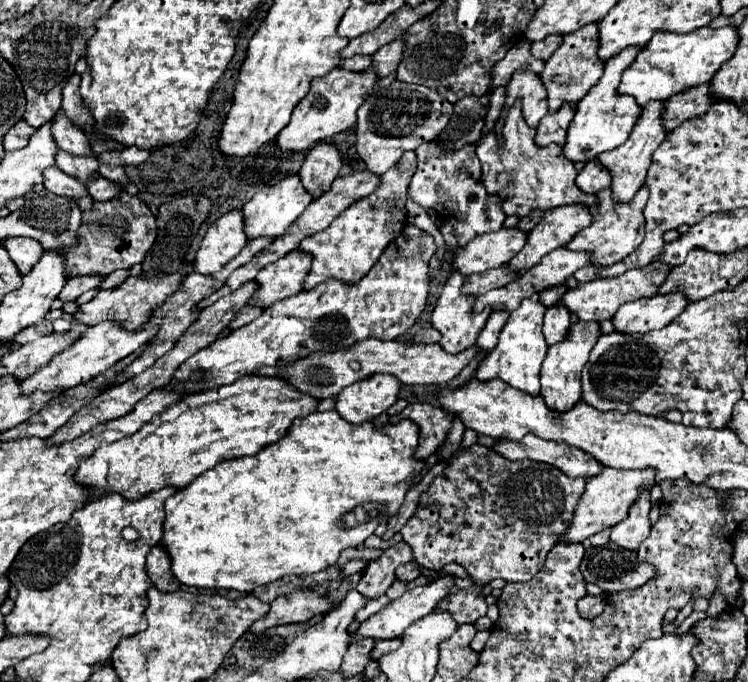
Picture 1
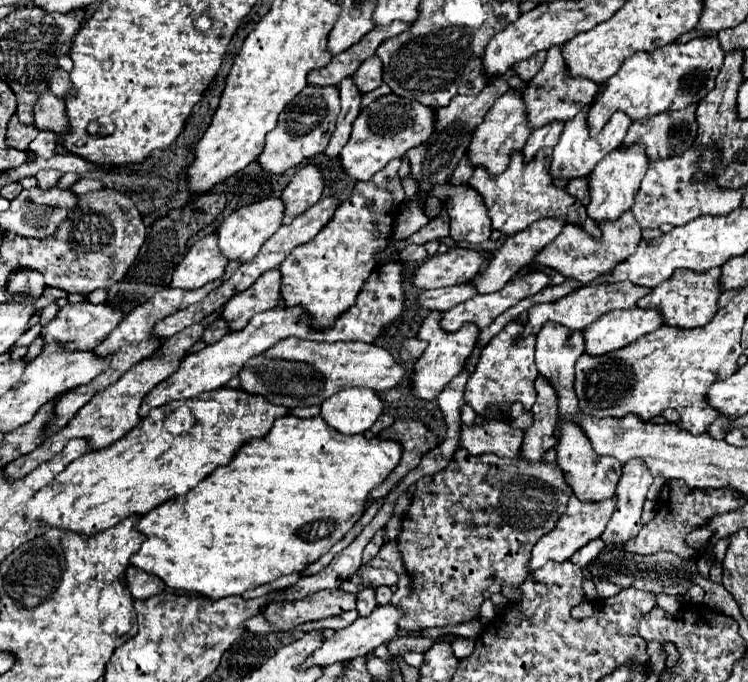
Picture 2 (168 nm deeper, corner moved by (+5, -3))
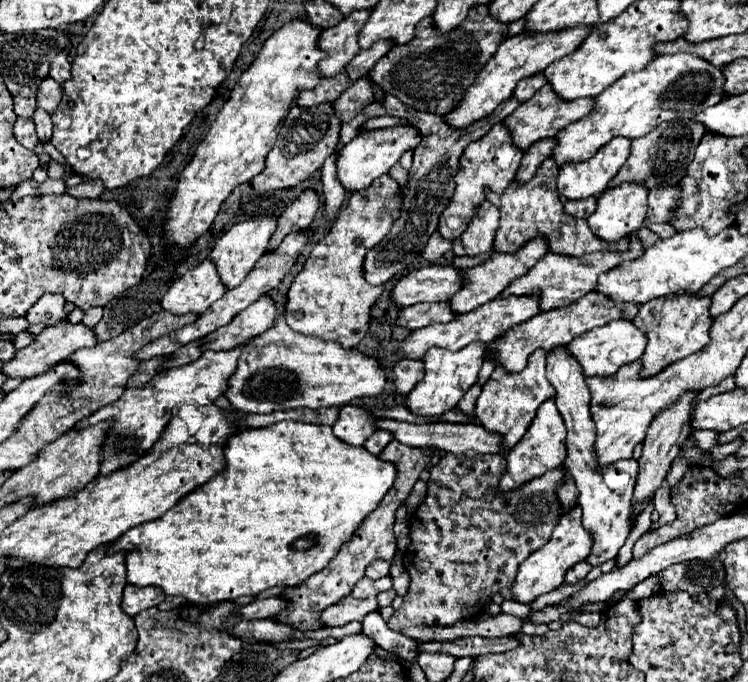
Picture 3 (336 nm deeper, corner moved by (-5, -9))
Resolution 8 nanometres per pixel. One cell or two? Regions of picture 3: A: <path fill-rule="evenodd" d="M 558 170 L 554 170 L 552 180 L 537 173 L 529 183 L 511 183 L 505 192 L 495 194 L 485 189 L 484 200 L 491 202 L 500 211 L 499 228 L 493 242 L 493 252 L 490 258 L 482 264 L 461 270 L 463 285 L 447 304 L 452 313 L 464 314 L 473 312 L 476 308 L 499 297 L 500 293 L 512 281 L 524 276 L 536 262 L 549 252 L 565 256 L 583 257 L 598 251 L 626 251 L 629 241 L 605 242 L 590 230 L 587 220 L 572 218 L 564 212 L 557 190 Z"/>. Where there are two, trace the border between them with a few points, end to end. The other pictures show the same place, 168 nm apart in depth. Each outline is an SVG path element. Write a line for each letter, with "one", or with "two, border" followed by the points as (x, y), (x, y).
A: two, border (548, 250), (544, 240), (540, 236), (536, 236), (513, 253), (494, 251)

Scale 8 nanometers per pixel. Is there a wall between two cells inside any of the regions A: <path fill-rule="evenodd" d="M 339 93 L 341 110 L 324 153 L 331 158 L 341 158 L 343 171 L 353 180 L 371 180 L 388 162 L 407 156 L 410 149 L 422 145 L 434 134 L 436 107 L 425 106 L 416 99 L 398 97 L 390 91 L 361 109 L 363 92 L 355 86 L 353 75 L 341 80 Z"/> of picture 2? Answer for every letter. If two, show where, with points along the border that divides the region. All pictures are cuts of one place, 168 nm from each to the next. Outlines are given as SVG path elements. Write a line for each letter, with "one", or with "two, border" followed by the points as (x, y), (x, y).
A: two, border (361, 109), (352, 123), (351, 133), (341, 148), (339, 156)

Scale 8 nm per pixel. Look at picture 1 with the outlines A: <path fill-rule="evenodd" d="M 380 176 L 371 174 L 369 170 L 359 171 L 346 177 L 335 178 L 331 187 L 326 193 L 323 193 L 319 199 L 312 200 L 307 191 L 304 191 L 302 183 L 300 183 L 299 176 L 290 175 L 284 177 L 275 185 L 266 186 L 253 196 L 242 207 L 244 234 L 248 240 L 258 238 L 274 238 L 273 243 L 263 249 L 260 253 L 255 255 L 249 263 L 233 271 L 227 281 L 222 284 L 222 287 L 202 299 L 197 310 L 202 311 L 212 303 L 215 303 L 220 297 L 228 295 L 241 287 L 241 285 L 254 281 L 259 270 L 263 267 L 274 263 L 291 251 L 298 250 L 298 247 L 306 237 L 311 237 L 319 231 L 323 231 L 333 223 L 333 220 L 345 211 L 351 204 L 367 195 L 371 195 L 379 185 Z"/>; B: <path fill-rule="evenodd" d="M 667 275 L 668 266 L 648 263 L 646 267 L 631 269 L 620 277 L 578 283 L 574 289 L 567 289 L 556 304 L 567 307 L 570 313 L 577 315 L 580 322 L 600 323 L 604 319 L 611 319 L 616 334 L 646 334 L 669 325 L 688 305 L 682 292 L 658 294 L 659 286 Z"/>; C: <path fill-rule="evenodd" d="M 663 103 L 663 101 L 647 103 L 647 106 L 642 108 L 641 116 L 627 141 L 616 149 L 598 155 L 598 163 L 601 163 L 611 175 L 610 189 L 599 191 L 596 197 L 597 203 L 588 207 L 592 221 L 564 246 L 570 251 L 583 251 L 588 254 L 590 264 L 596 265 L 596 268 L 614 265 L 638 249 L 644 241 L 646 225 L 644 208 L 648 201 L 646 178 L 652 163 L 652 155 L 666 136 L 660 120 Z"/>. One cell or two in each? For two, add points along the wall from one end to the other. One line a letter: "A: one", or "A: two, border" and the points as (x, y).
A: two, border (312, 200), (289, 226), (278, 237), (274, 238)
B: two, border (658, 294), (625, 302), (616, 310), (611, 319)
C: two, border (645, 186), (627, 202), (615, 202), (610, 196), (610, 189)

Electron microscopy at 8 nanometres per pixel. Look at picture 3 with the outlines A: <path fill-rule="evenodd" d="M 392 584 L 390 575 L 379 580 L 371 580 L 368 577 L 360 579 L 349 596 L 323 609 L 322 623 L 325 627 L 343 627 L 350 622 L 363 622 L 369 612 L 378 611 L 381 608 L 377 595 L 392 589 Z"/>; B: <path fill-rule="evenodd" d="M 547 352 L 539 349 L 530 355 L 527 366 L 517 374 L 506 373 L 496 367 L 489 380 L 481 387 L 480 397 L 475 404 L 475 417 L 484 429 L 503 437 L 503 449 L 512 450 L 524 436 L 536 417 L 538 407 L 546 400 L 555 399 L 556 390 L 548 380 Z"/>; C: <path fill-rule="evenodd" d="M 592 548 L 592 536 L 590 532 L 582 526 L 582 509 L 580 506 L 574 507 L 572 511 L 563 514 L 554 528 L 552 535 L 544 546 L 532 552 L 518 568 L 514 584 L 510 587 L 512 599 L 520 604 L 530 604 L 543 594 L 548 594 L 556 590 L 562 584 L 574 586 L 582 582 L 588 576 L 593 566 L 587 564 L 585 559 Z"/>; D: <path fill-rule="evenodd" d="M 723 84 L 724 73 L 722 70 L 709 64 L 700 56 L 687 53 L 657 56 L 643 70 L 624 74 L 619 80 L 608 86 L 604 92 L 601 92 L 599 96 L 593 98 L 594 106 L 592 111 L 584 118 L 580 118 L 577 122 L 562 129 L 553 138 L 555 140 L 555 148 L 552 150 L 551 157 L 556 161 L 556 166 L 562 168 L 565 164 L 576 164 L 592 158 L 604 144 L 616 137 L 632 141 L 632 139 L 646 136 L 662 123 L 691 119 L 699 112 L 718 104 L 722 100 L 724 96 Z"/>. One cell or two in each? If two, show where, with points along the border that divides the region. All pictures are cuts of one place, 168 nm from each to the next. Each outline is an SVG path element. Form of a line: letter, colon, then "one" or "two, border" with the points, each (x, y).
A: two, border (349, 595), (357, 598), (376, 597)
B: one
C: two, border (584, 561), (578, 561), (564, 575), (565, 583)
D: one

